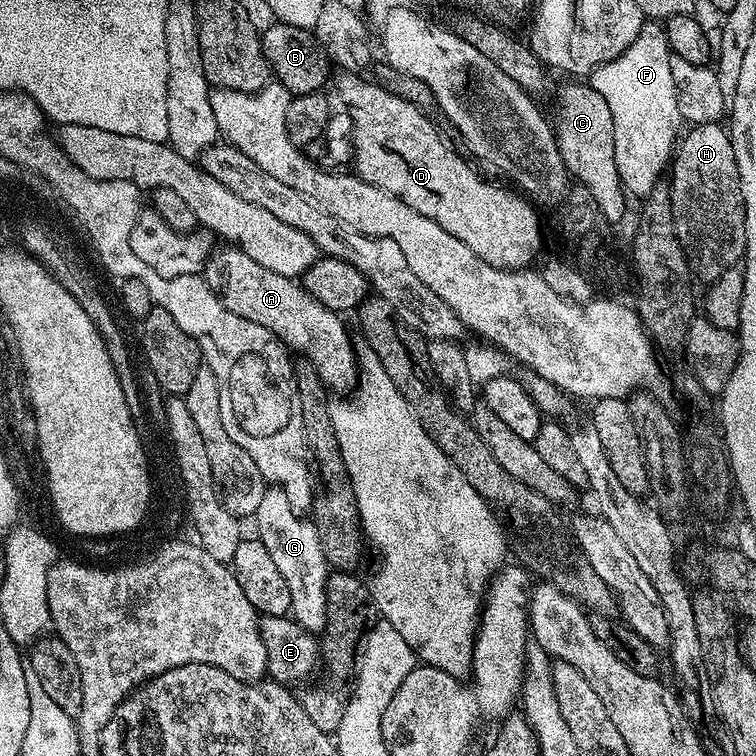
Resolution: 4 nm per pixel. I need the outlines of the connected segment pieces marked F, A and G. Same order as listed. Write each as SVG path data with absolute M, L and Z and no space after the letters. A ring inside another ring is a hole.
M646 20L637 38L618 58L590 74L592 88L601 94L613 119L614 162L619 178L625 191L634 198L645 198L663 177L680 136L682 121L670 73L670 56L663 25Z
M239 248L225 249L209 257L204 277L208 284L216 285L226 310L258 326L266 326L293 353L300 352L296 354L316 367L325 388L336 394L347 393L358 380L358 352L355 347L352 349L348 328L340 321L341 313L322 306L293 277L268 270Z
M273 487L265 489L254 523L257 539L266 546L270 558L276 563L289 587L292 618L307 632L322 632L326 625L325 586L330 575L330 565L321 548L315 523L295 512L287 501L285 492Z

